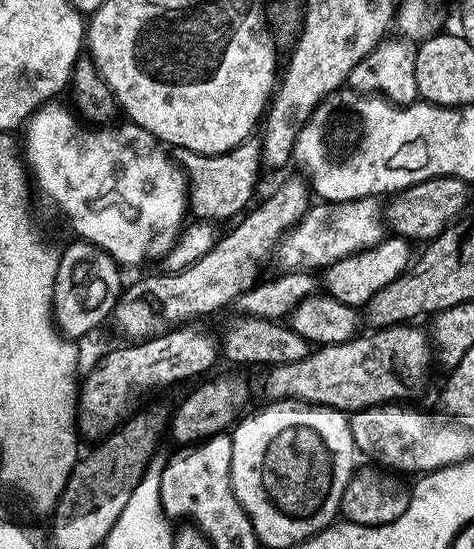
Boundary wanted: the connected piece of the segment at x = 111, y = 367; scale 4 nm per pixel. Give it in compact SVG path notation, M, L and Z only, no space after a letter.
M182 324L165 331L156 338L147 338L143 342L134 344L123 344L116 350L111 350L91 371L87 374L87 379L82 379L77 390L77 430L84 439L95 438L102 440L116 429L128 417L127 409L131 406L131 401L138 396L142 390L155 390L158 386L171 386L174 382L187 382L190 378L195 378L198 374L203 374L218 359L221 354L217 345L217 338L211 334L206 334L203 330L198 330L198 325Z

